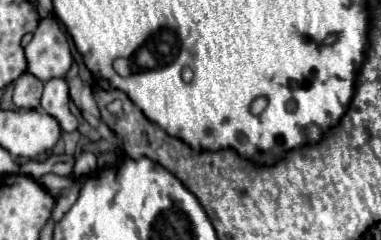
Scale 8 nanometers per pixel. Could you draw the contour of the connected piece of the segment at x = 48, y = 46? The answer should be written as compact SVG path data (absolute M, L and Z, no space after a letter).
M42 18L34 38L24 48L26 70L36 78L64 78L72 64L68 38L56 18Z

